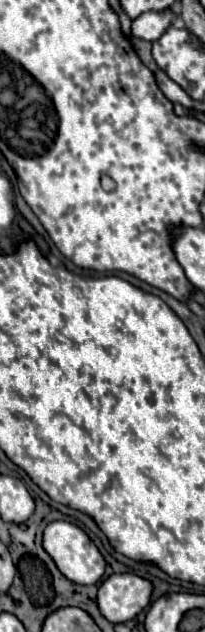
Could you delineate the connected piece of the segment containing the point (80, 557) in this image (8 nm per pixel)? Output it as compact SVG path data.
M53 521L53 523L49 523L45 533L43 533L43 545L45 545L45 551L57 563L59 571L73 583L95 585L105 573L103 555L99 553L95 543L89 539L89 535L81 527L77 527L75 523L69 523L69 521Z

